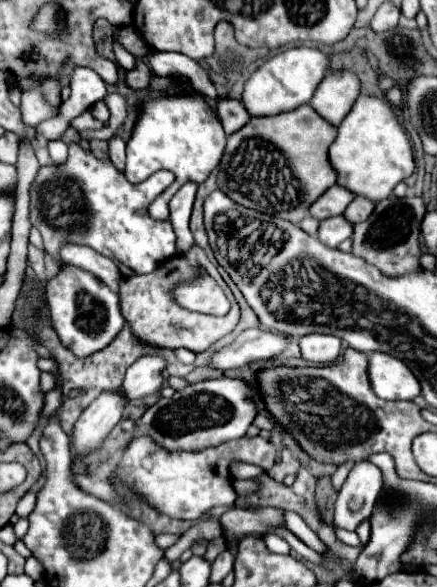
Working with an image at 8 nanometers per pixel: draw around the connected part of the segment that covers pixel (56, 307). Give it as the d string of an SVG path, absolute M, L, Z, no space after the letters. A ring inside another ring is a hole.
M64 265L64 269L48 281L46 303L50 307L50 319L60 341L78 357L104 349L124 325L118 297L92 273L72 265Z

